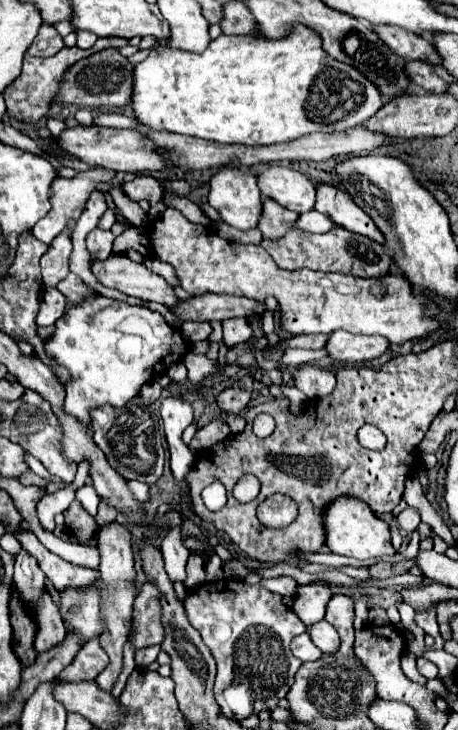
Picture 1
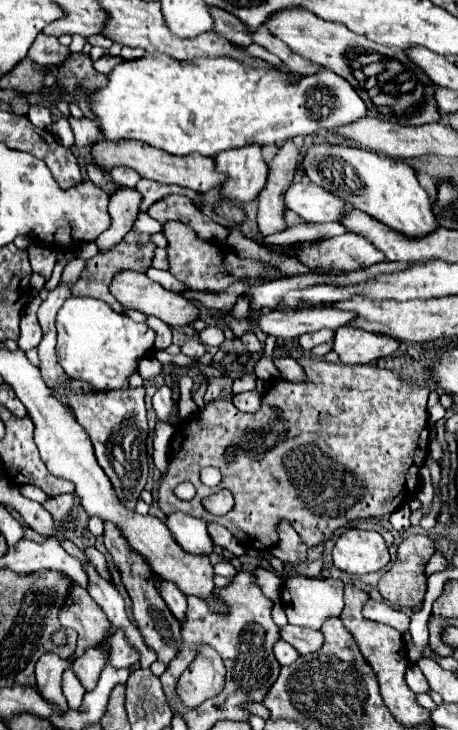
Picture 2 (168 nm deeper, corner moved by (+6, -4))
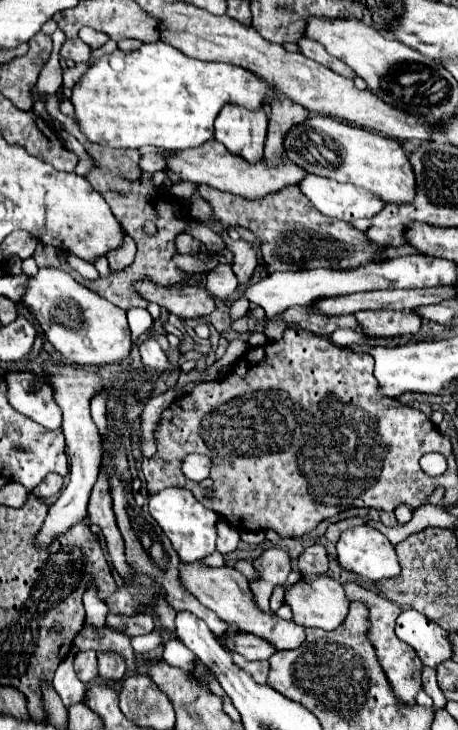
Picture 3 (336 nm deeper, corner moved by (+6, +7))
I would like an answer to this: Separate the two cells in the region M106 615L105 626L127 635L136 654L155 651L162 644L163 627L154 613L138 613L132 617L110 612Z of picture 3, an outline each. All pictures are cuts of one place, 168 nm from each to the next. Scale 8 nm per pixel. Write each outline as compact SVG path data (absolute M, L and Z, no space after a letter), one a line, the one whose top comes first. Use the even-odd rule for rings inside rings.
M110 612L106 615L105 626L124 633L130 639L136 636L148 635L148 633L151 633L156 627L156 617L154 613L138 613L138 615L132 617L116 615Z
M159 621L155 623L156 627L151 633L148 633L148 635L136 636L131 639L132 648L136 654L155 651L155 649L162 644L163 627Z

